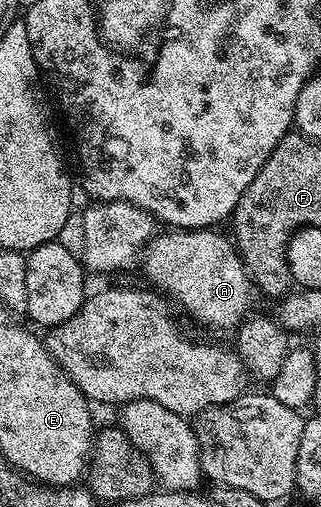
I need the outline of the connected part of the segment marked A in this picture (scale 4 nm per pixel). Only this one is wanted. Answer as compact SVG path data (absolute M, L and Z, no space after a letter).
M220 230L162 232L144 245L142 265L147 283L165 297L176 299L198 323L208 328L239 328L252 310L254 285L235 243L229 237L227 240Z

